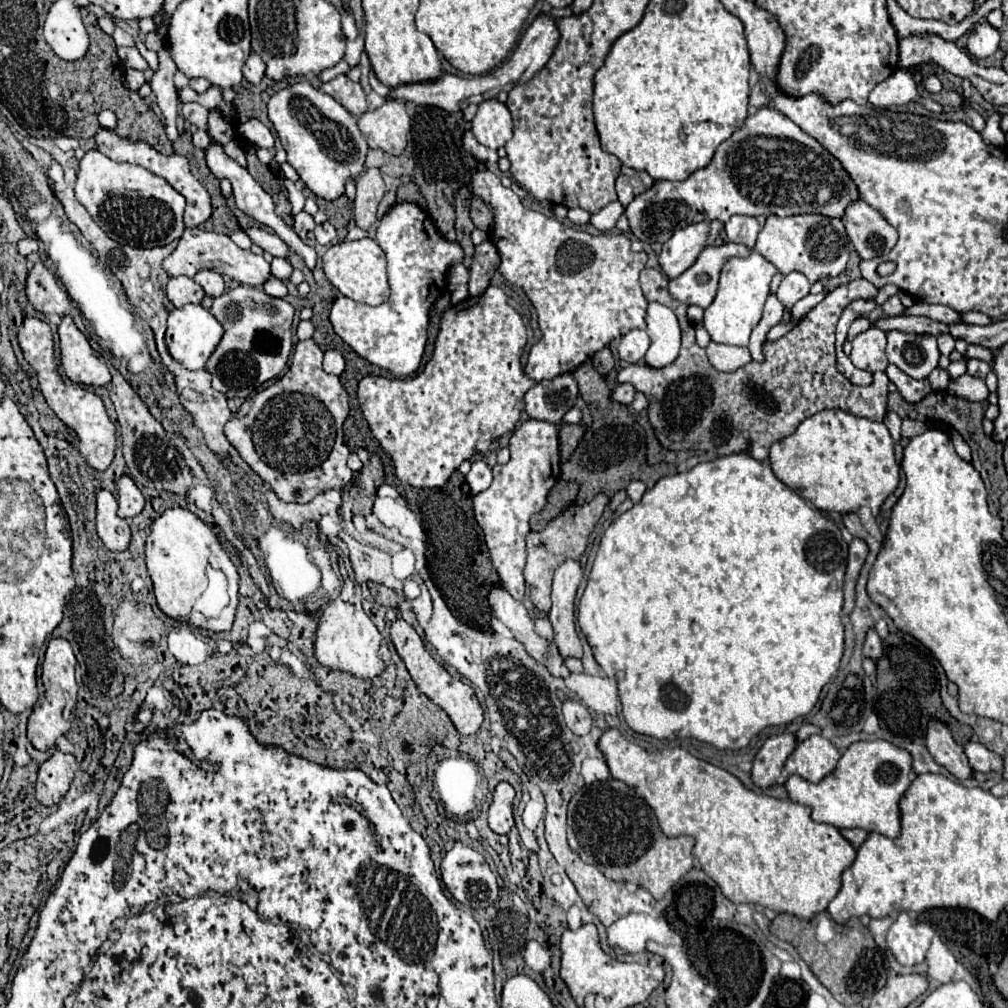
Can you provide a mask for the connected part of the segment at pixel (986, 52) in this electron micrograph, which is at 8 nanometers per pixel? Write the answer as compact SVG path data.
M980 23L970 31L968 37L968 51L976 59L986 59L992 53L996 53L1000 43L1000 33L988 23Z

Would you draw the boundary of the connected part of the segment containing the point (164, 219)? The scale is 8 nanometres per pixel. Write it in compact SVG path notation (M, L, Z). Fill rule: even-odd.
M98 149L84 155L78 167L76 197L86 211L98 221L98 227L106 229L120 245L152 249L164 247L184 233L184 207L186 199L166 179L150 173L140 165L118 163L108 159Z

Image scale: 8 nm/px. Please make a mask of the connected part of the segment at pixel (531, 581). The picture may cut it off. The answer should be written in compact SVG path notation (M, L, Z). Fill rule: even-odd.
M600 493L592 501L588 501L584 505L576 505L574 503L562 515L558 515L556 519L552 519L542 531L530 531L526 535L528 563L526 563L526 569L524 569L524 577L526 577L526 585L530 589L532 603L542 613L548 613L550 611L550 587L552 587L552 573L554 573L554 569L562 561L566 561L566 559L580 559L580 555L586 549L588 537L590 537L592 529L596 527L596 523L600 521L600 515L602 515L604 507L608 505L608 501L610 499Z

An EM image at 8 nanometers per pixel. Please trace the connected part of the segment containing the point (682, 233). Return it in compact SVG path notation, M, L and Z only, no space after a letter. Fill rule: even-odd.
M702 221L696 225L688 225L676 231L660 251L660 267L668 275L668 279L676 279L682 275L706 247L710 223Z

